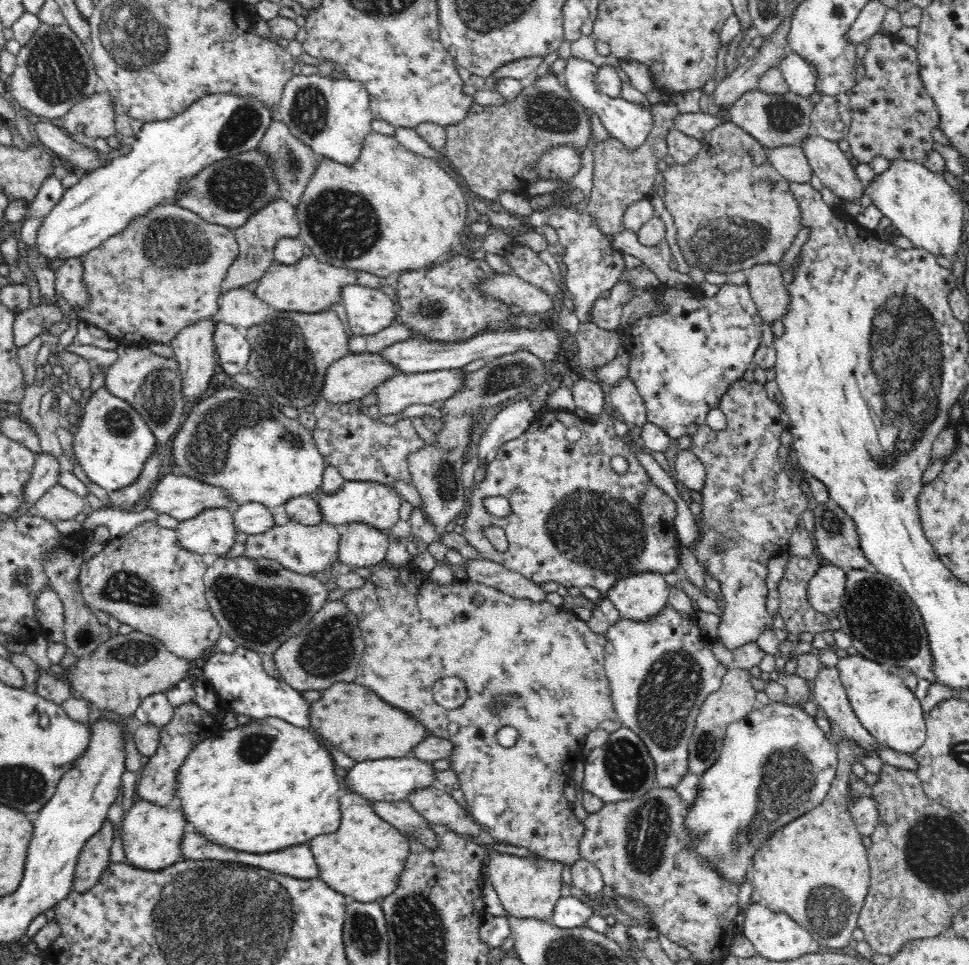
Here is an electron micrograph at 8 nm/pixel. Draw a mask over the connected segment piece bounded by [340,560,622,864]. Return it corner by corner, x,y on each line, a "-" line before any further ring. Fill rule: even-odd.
387,560
371,567
370,577
366,578
365,586
360,589
345,589
340,601
345,604
345,608
358,620
365,642
365,652
361,656
357,666
357,678
355,684
371,689
380,696
384,702
396,706
409,712
416,720
419,720
432,735
447,738
454,743
455,749
449,756
451,768
458,775
458,782
467,800
467,812
472,815
472,819
482,827
488,839
499,840
500,843
512,844
512,846
524,846
536,856
559,863
572,864
580,860
578,844
584,834
584,826
574,815
572,808
568,807
566,797
564,797
564,786
571,780
570,766
572,762
578,760
580,748
585,743
585,738
589,732
604,730
607,733
616,732
622,724
611,702
611,689
605,673
604,649
607,638
605,635
592,633
587,626
587,620
576,617
566,610
560,610
545,600
534,602
533,600
514,598
496,588
486,586
478,582
464,580
463,582
452,581
450,584
440,585
432,582
431,572
426,572
418,567
413,561
401,566
394,566
-
480,593
485,601
480,608
472,603
472,596
-
454,676
465,683
467,691
467,701
458,708
447,709
440,706
433,697
432,684
436,680
-
456,724
458,730
450,732
450,726
-
511,726
518,731
518,738
512,747
505,748
498,743
496,734
500,728

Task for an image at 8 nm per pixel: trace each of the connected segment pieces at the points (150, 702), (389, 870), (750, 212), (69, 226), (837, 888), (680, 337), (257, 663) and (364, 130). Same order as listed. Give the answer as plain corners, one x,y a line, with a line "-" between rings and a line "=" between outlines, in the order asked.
166,692
155,693
141,700
134,716
141,725
156,725
162,730
172,720
173,710
174,707
168,701
=
346,789
346,794
339,798
342,822
338,832
316,836
308,844
320,866
320,879
330,888
344,896
352,896
358,902
374,902
396,890
410,854
409,837
384,821
373,807
372,800
=
732,122
722,123
718,128
714,128
714,130
708,132
702,144
703,148
693,161
690,161
688,164
676,163
675,166
670,168
664,165
662,168
662,171
665,173
666,181
661,184
661,195
665,198
668,212
674,217
678,244
680,245
681,252
687,264
696,266
696,268
700,268
700,270
704,270
705,272
720,272
727,275
737,271
746,273
747,270
756,265
765,265
768,263
778,265
782,261
782,258
784,258
786,252
790,250
790,246
792,246
798,232
800,232
800,229
803,227
802,212
800,205
798,205
796,201
796,196
791,193
791,183
770,164
768,160
768,149
756,138
748,135
748,132
=
210,94
210,96
204,96
202,100
198,100
196,104
192,104
184,114
176,116
176,118
172,118
172,120
158,120
156,122
143,123
140,133
135,138
132,138
132,150
130,150
126,156
122,158
111,157
104,162
102,166
98,166
98,168
94,168
94,170
86,171
82,178
62,195
62,199
52,208
50,214
46,216
44,222
41,223
37,230
36,244
39,248
39,252
47,256
47,258
51,258
51,260
54,260
54,258
67,259
74,258
74,256
82,256
84,253
98,248
107,238
124,232
128,228
128,225
134,222
134,220
144,220
154,208
158,208
158,206
178,206
176,205
176,200
187,191
183,188
183,185
187,185
200,171
203,171
203,168
211,164
218,163
231,156
241,155
244,152
258,149
264,134
266,134
266,130
270,127
271,121
272,117
267,107
258,100
229,96
228,94
=
845,735
836,739
839,764
825,800
810,812
800,816
799,819
790,822
788,826
784,826
780,832
772,834
768,840
762,843
753,860
750,882
752,889
760,894
759,903
761,905
768,907
772,912
786,913
788,917
792,917
792,920
806,929
820,945
841,949
848,946
848,942
853,938
852,933
856,928
859,928
858,915
863,909
871,883
867,846
864,845
863,835
858,833
846,804
852,767
858,762
864,763
866,758
876,757
886,765
914,771
916,770
916,760
909,754
883,744
878,744
874,750
868,750
861,748
857,742
850,740
=
728,281
724,284
719,285
719,291
712,297
703,295
702,298
694,298
692,293
687,290
680,290
675,286
668,286
663,284
663,288
654,290
652,294
652,307
654,312
646,312
644,316
640,316
638,320
634,320
628,327
624,328
624,340
623,345
626,351
630,354
630,364
628,379
634,383
634,388
638,391
638,395
642,401
644,401
645,409
647,410
648,422
659,426
667,435
672,439
679,439
681,436
686,435
686,430
691,424
704,425
706,414
713,408
718,408
720,401
724,394
736,381
742,380
744,373
747,370
752,370
757,367
757,364
753,360
756,350
760,348
762,343
762,322
759,310
757,309
756,303
751,297
749,291
749,284
746,282
742,284
729,284
=
236,647
229,654
218,650
204,662
202,670
219,698
226,700
238,714
246,714
252,719
274,716
300,728
311,728
309,710
312,703
286,682
270,677
258,653
244,647
=
326,72
314,76
294,76
292,82
284,87
278,119
314,154
342,165
351,165
359,159
368,134
373,132
374,115
366,87
354,80
333,79

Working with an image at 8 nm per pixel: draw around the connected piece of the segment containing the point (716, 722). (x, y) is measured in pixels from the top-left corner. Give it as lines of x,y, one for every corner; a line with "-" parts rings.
728,668
722,677
720,689
712,692
702,703
700,712
696,717
693,735
690,739
689,770
698,776
706,772
720,756
727,726
742,720
749,712
752,712
752,709
757,707
757,692
752,686
749,671
739,668

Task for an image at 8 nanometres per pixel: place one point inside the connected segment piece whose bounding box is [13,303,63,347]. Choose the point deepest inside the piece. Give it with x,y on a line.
29,323

